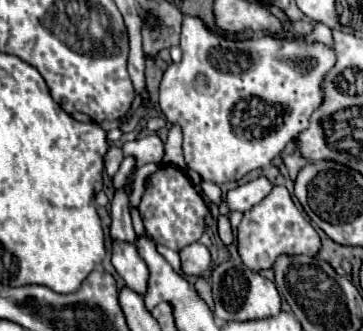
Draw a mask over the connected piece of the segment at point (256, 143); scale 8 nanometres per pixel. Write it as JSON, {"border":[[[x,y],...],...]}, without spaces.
{"border":[[[183,17],[183,31],[181,31],[181,51],[183,57],[179,63],[171,63],[163,75],[161,81],[161,89],[159,89],[159,105],[161,111],[165,113],[167,121],[173,125],[179,125],[183,131],[183,153],[185,153],[185,163],[189,169],[197,171],[205,181],[213,181],[217,185],[221,183],[229,183],[235,179],[241,179],[243,175],[247,175],[253,169],[265,167],[269,165],[283,149],[289,141],[293,141],[301,131],[305,131],[309,127],[309,119],[313,115],[313,111],[323,103],[323,79],[325,75],[331,71],[331,67],[337,61],[337,55],[333,51],[331,45],[325,43],[307,43],[307,35],[313,33],[313,25],[307,21],[297,21],[295,23],[295,31],[299,31],[297,37],[273,37],[273,35],[263,35],[263,37],[253,37],[253,39],[245,39],[245,41],[235,41],[235,39],[227,39],[221,37],[217,33],[213,33],[211,29],[205,27],[205,23],[199,17]]]}

